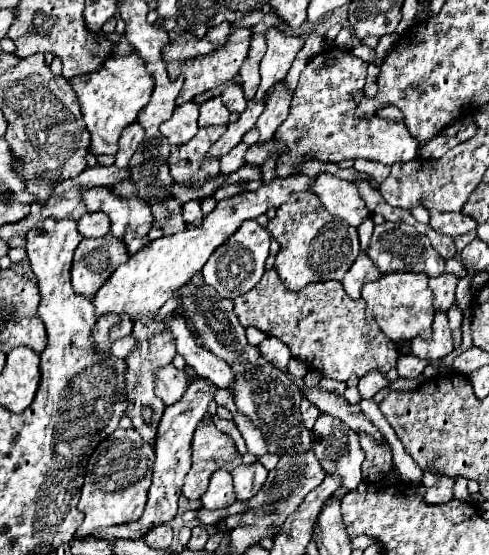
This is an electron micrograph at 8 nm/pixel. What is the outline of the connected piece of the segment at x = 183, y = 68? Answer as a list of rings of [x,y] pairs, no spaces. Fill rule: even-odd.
[[[233,29],[231,33],[231,39],[225,47],[217,49],[213,55],[207,55],[207,57],[197,57],[197,59],[189,59],[189,61],[171,61],[167,65],[167,73],[169,73],[169,79],[175,81],[179,75],[185,77],[183,81],[183,87],[181,87],[181,93],[177,95],[175,99],[175,105],[183,105],[183,103],[189,103],[195,95],[199,93],[205,93],[209,89],[215,89],[223,83],[229,83],[237,73],[239,73],[239,67],[241,63],[245,61],[247,57],[247,51],[249,51],[249,41],[251,41],[251,29]]]

